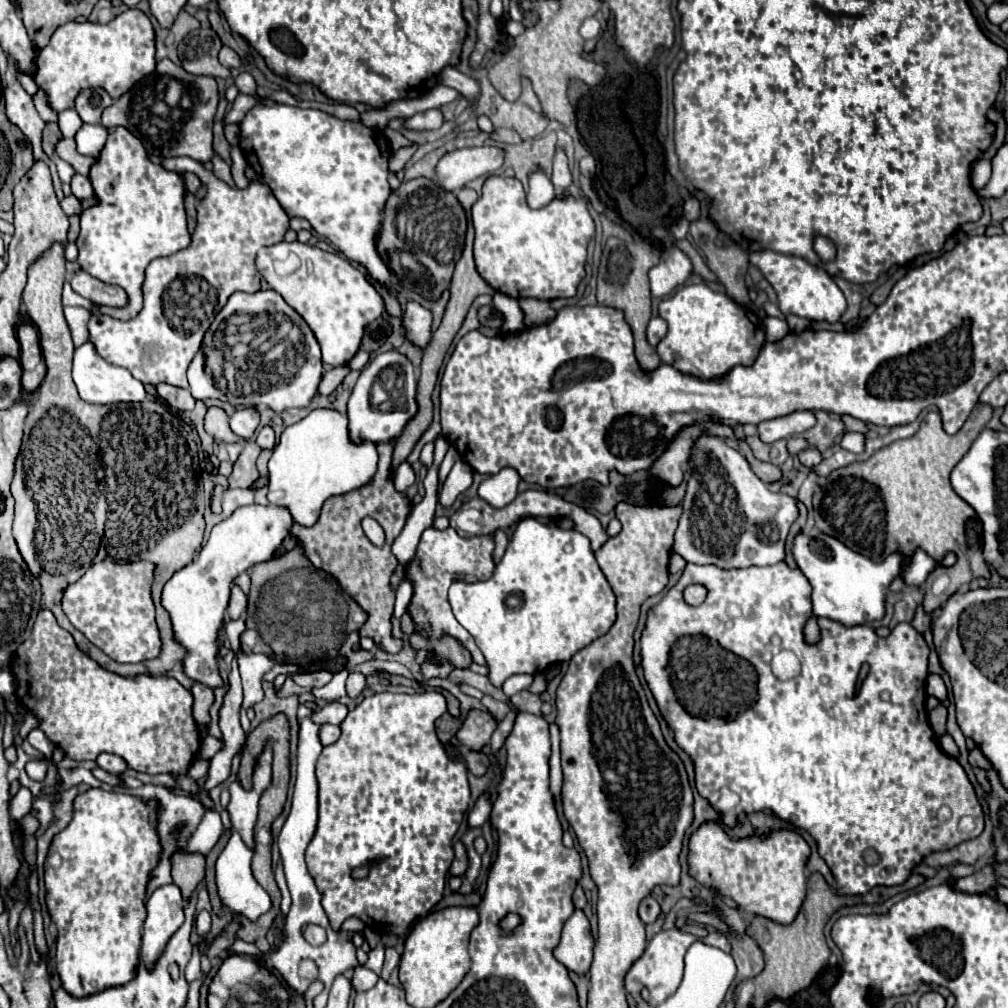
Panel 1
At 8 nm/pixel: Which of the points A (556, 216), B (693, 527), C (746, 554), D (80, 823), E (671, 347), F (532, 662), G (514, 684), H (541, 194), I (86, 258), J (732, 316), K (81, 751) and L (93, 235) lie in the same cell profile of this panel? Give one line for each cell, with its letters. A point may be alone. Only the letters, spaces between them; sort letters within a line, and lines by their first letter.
A
B C
D
E J
F
G
H
I L
K

